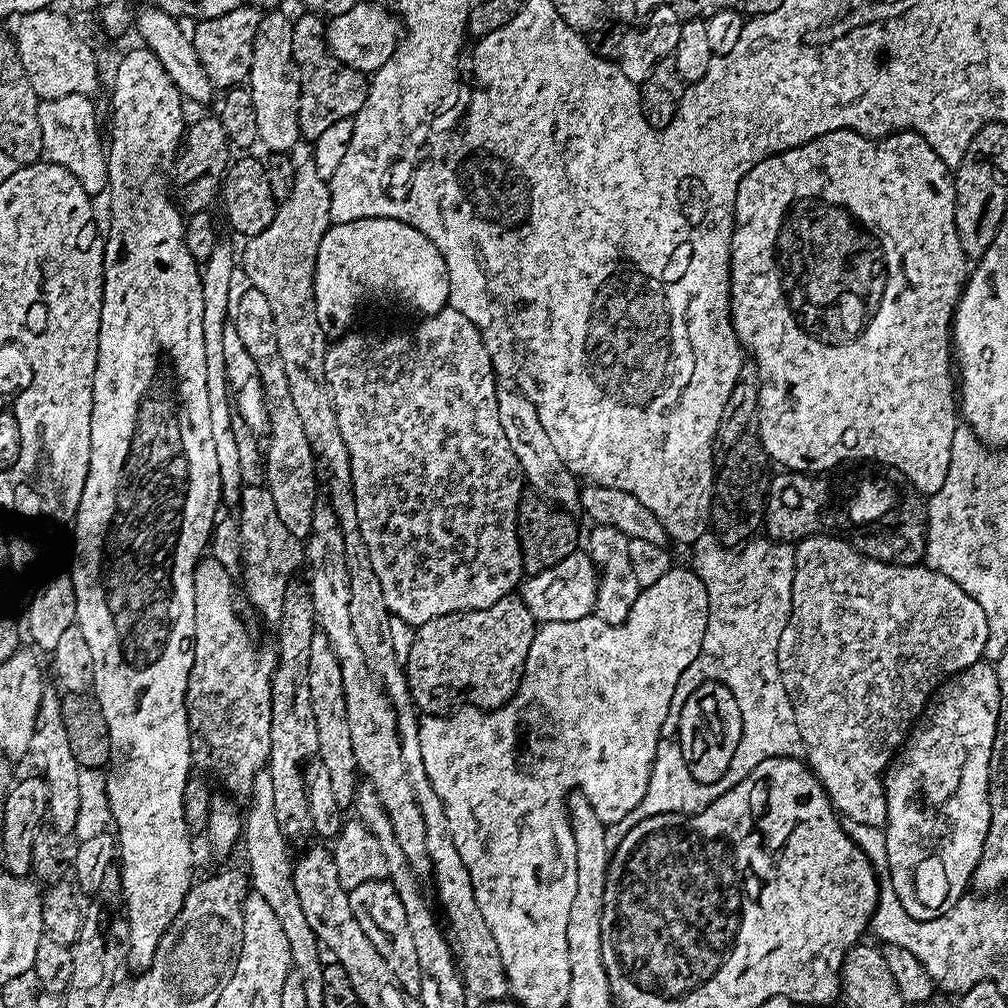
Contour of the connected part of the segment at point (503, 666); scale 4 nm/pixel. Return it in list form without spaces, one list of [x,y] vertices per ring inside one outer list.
[[[509,594],[503,596],[498,602],[494,602],[485,608],[475,608],[474,610],[466,610],[465,612],[451,612],[445,616],[436,614],[430,622],[419,625],[415,629],[414,639],[412,642],[412,650],[406,658],[406,673],[408,678],[409,690],[412,692],[412,702],[421,713],[436,714],[447,704],[456,704],[452,706],[471,706],[481,710],[491,710],[502,707],[512,695],[520,688],[520,679],[524,676],[524,668],[528,664],[528,655],[530,654],[532,643],[536,637],[536,629],[538,621],[536,615],[528,608],[523,599],[519,595]]]

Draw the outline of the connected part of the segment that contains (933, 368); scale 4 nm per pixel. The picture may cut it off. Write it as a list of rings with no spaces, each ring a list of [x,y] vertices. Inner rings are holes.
[[[845,130],[842,132],[828,132],[825,136],[820,136],[797,148],[786,149],[784,152],[774,152],[771,156],[766,156],[757,162],[748,173],[738,183],[735,228],[732,231],[732,248],[729,258],[729,294],[731,296],[731,315],[733,329],[736,337],[740,341],[743,351],[750,357],[751,363],[758,366],[758,378],[760,379],[760,389],[758,390],[758,410],[754,421],[755,431],[760,438],[760,445],[764,447],[764,452],[768,455],[769,461],[777,460],[784,470],[802,472],[805,474],[824,474],[829,470],[845,462],[875,462],[885,464],[887,460],[892,460],[892,464],[902,474],[912,476],[917,493],[931,494],[937,492],[946,482],[946,470],[950,466],[950,450],[954,442],[954,430],[958,427],[958,392],[954,387],[954,356],[950,351],[950,333],[952,331],[952,317],[957,300],[960,298],[961,291],[966,283],[966,257],[962,246],[958,242],[958,230],[954,222],[954,210],[956,209],[956,186],[953,173],[934,154],[934,150],[916,132],[907,130],[886,136],[880,139],[860,136],[857,132]]]

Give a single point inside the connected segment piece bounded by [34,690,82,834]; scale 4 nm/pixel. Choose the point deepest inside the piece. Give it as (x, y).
(61, 770)

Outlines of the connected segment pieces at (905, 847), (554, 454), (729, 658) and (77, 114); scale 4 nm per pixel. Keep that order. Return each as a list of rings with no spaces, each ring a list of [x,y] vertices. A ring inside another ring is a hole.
[[[988,662],[971,664],[965,672],[947,681],[939,689],[938,695],[931,701],[929,707],[920,714],[920,719],[912,726],[903,748],[895,757],[894,763],[884,776],[884,793],[888,807],[888,823],[883,829],[886,838],[886,854],[888,855],[887,879],[892,881],[894,894],[898,894],[898,902],[902,902],[902,910],[915,920],[933,920],[948,916],[959,905],[960,899],[969,891],[972,883],[972,871],[978,866],[978,858],[982,858],[982,846],[986,842],[986,834],[990,830],[992,815],[988,805],[988,784],[990,781],[990,758],[992,749],[998,744],[998,721],[1000,718],[1000,676],[993,665]]]
[[[507,388],[501,389],[497,396],[499,398],[499,418],[506,432],[507,438],[518,455],[519,464],[524,472],[525,481],[531,491],[538,493],[553,507],[559,508],[569,514],[574,514],[581,509],[581,485],[579,479],[562,461],[550,434],[542,427],[541,419],[533,403],[525,398],[518,390]]]
[[[756,538],[749,541],[740,551],[739,558],[730,550],[722,554],[706,554],[696,565],[696,571],[703,585],[706,586],[708,602],[708,620],[706,634],[703,635],[702,646],[698,657],[682,672],[678,684],[670,698],[670,707],[666,719],[662,722],[660,737],[664,740],[675,739],[680,729],[682,707],[698,686],[707,683],[719,683],[728,687],[738,702],[738,710],[742,714],[742,738],[738,742],[738,750],[734,750],[734,758],[730,758],[730,766],[726,774],[722,774],[720,788],[730,790],[742,778],[746,778],[762,762],[770,758],[786,756],[795,757],[802,745],[798,734],[798,722],[794,718],[794,706],[784,689],[777,664],[777,648],[783,639],[784,628],[791,616],[791,595],[789,594],[791,575],[795,571],[795,551],[791,545],[781,544],[767,538]],[[767,584],[782,584],[772,595],[764,592]]]
[[[69,94],[67,98],[41,100],[38,110],[38,123],[42,126],[42,146],[44,156],[51,163],[62,166],[86,190],[90,197],[99,197],[100,191],[109,187],[108,157],[106,144],[100,141],[100,128],[96,125],[96,108],[93,97],[82,94]]]

